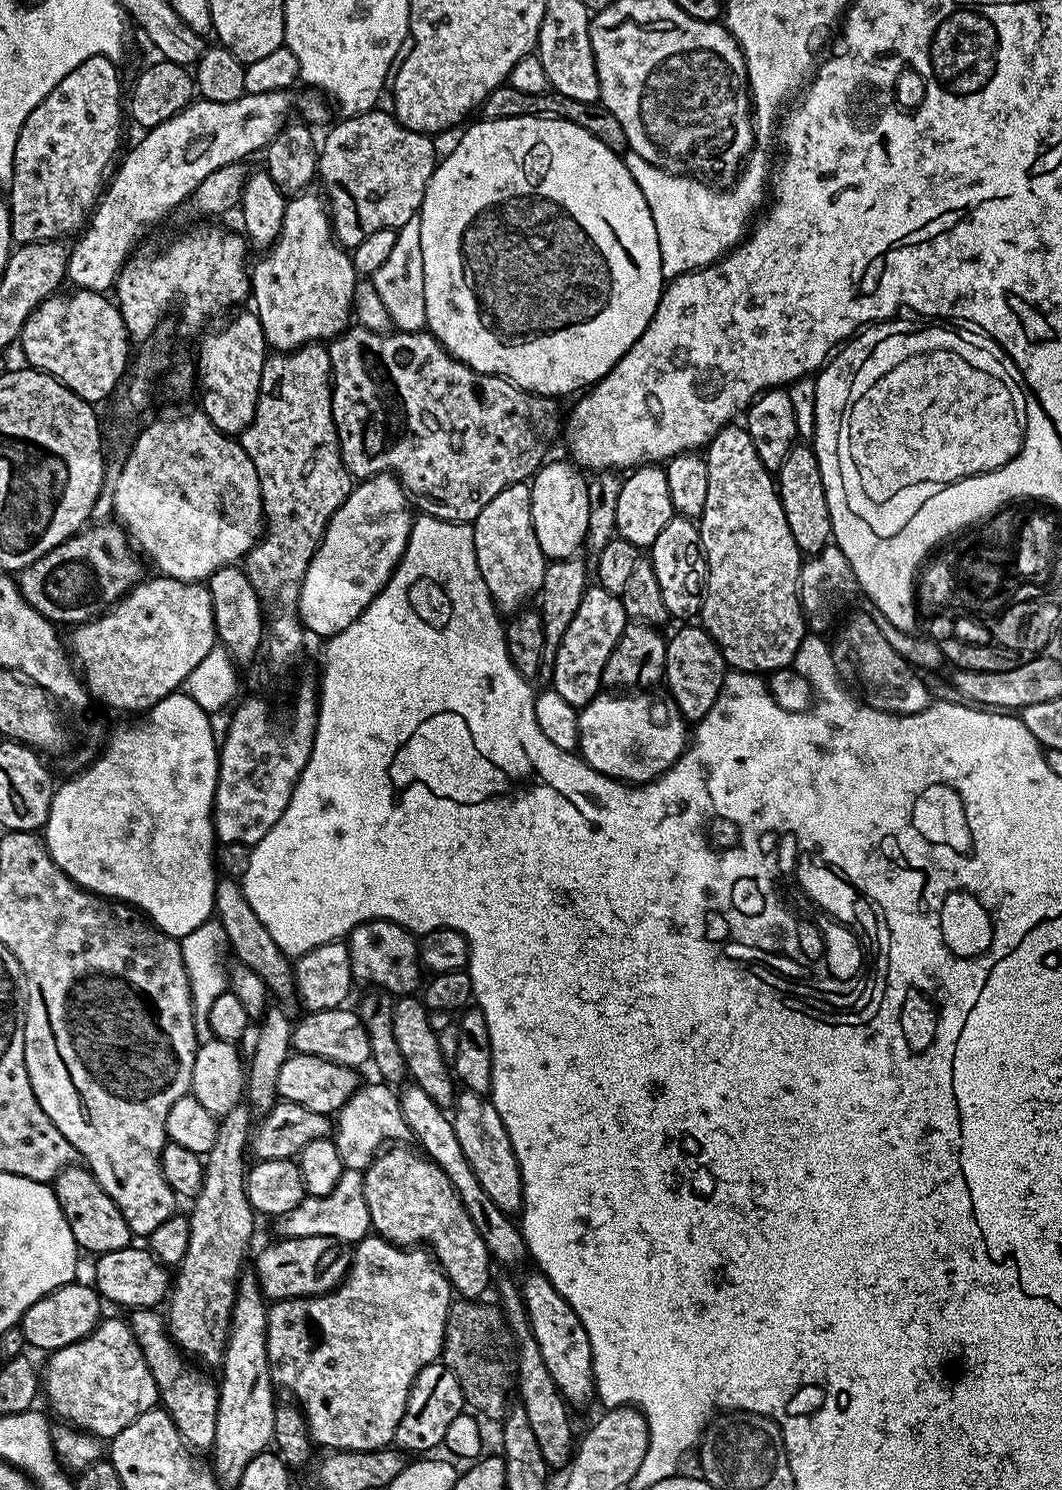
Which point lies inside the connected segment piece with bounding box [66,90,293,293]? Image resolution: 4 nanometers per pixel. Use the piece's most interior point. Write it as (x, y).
(171, 160)

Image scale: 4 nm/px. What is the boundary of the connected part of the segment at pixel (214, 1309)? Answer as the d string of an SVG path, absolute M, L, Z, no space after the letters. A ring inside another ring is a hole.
M241 1102L219 1117L216 1126L214 1146L206 1153L204 1160L204 1185L191 1201L192 1212L188 1216L190 1226L190 1246L186 1246L184 1261L178 1266L177 1274L170 1284L170 1295L166 1300L166 1323L168 1334L172 1337L181 1353L189 1357L197 1356L199 1363L219 1365L224 1359L224 1348L228 1344L228 1329L232 1326L232 1311L236 1301L236 1286L240 1283L244 1264L244 1255L248 1252L248 1243L252 1240L252 1231L256 1228L254 1215L247 1198L245 1184L246 1163L244 1152L250 1148L250 1133L254 1128L254 1113L251 1104Z

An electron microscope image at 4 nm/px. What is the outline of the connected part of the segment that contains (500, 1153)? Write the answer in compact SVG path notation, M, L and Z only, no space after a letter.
M464 1090L457 1095L450 1115L454 1134L458 1134L458 1142L462 1145L462 1154L466 1154L466 1162L470 1162L474 1174L478 1174L482 1190L486 1190L486 1194L502 1211L519 1213L524 1202L524 1183L510 1134L506 1134L506 1126L502 1122L502 1114L498 1114L487 1095Z

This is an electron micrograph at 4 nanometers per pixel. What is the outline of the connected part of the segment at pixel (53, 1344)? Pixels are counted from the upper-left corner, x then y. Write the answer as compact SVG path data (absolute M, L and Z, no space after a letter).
M80 1283L63 1284L61 1288L55 1288L50 1294L38 1298L38 1302L26 1310L18 1325L24 1335L25 1345L45 1348L45 1353L51 1354L62 1346L70 1346L86 1338L100 1325L102 1297L91 1283Z

